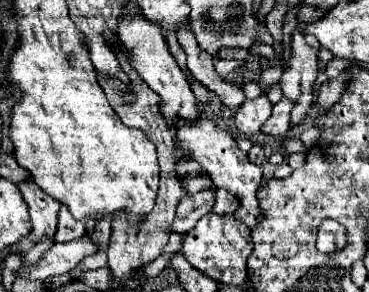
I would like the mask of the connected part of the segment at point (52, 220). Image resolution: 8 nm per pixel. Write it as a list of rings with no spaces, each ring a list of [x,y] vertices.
[[[32,178],[20,182],[18,188],[28,204],[30,218],[32,218],[30,238],[34,242],[38,242],[42,236],[54,236],[56,224],[58,224],[60,202],[56,202],[56,198],[44,194],[40,190],[40,186],[36,186],[36,182],[32,182]]]

